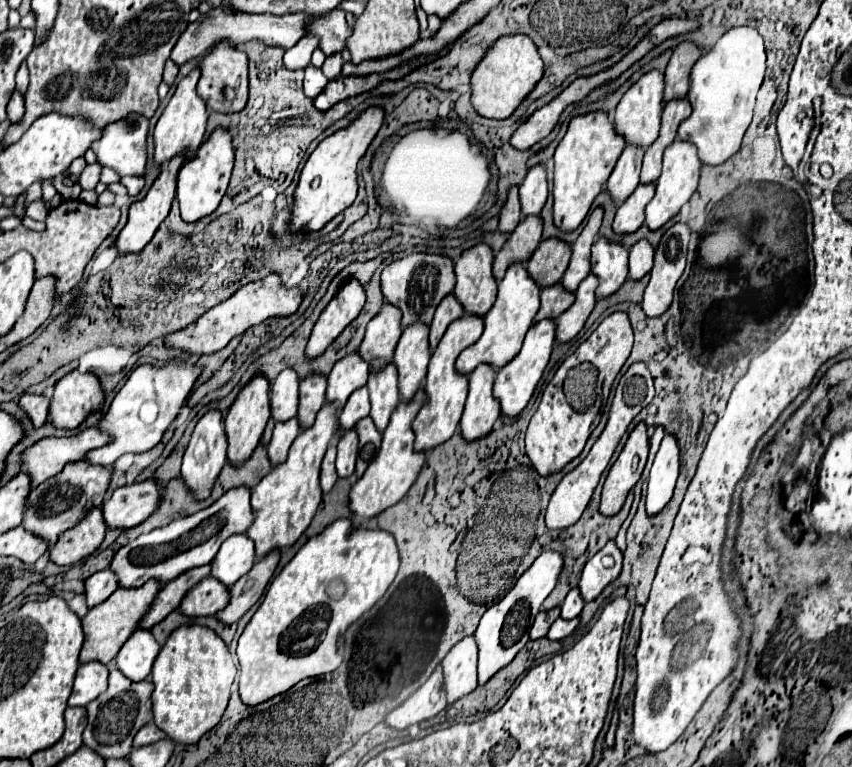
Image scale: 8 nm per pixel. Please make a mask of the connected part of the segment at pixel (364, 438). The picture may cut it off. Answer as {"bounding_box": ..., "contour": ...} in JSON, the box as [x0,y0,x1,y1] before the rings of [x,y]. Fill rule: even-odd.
{"bounding_box":[356,417,382,445],"contour":[[[370,417],[358,421],[356,431],[358,431],[358,437],[360,437],[360,445],[366,445],[366,443],[378,445],[382,441],[382,433],[376,429],[376,425],[374,425],[374,421]]]}

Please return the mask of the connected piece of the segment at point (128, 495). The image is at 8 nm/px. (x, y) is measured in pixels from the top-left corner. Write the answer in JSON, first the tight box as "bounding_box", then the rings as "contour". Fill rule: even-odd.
{"bounding_box":[102,479,162,529],"contour":[[[146,479],[142,483],[118,487],[110,499],[104,501],[102,511],[108,527],[128,529],[146,521],[160,505],[162,487],[158,481]]]}

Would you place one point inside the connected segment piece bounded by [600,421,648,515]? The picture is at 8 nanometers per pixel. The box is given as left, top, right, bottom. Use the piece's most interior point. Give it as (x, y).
(627, 469)

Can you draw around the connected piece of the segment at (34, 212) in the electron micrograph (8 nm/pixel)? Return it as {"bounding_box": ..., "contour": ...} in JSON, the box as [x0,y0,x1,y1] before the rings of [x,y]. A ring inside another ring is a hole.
{"bounding_box":[26,201,48,221],"contour":[[[40,201],[30,203],[28,209],[26,209],[26,215],[32,217],[32,219],[38,219],[38,221],[44,221],[44,219],[46,219],[46,213],[48,213],[48,211],[44,209],[44,205],[42,205]]]}

